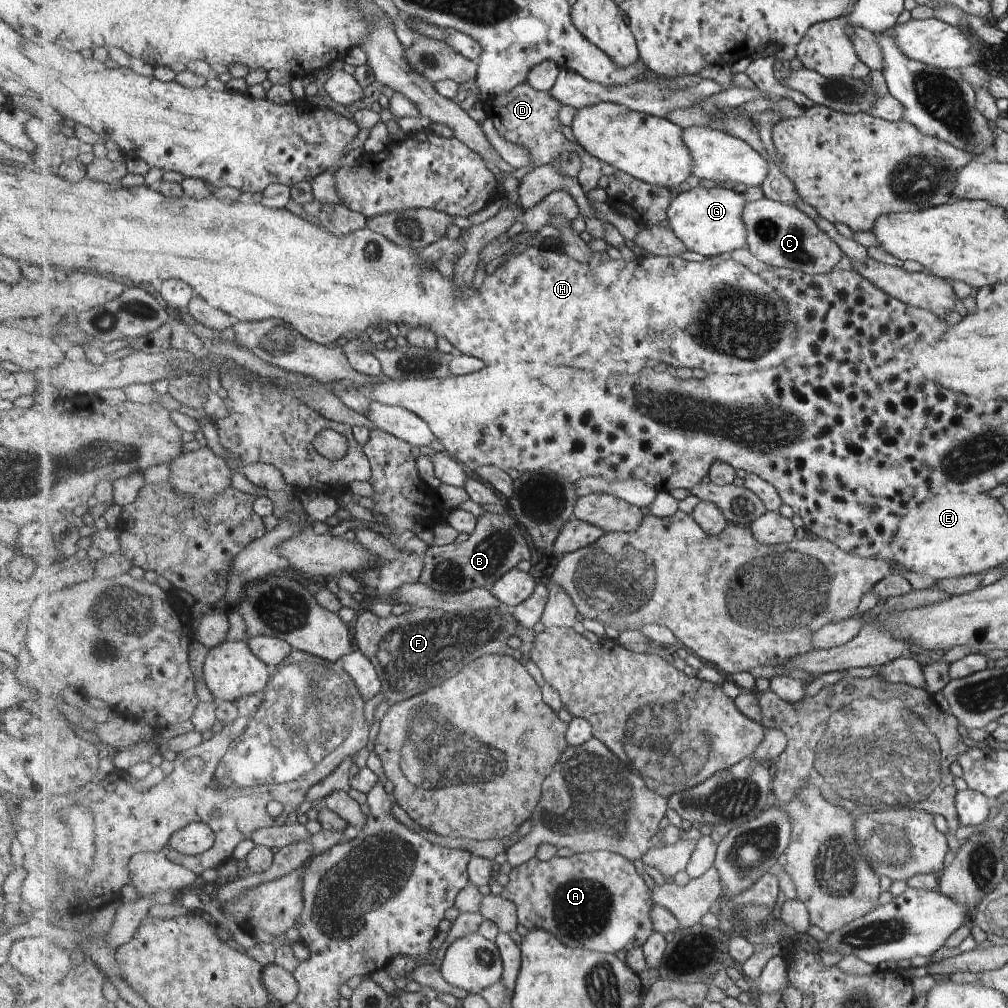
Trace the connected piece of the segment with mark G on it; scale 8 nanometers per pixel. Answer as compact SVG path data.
M693 187L682 193L675 193L668 208L670 228L683 240L689 251L695 251L705 257L719 257L725 252L732 253L734 250L748 247L748 226L744 221L744 210L747 203L743 194L735 190L722 187Z

